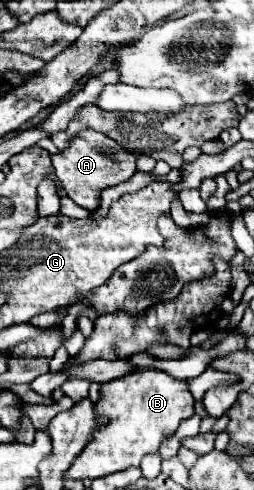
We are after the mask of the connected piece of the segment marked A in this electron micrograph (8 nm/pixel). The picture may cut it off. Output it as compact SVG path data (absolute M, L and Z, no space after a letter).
M83 129L81 133L77 133L71 139L69 147L59 151L57 155L51 155L51 161L55 167L55 175L61 181L67 197L71 197L77 205L91 211L97 209L97 199L103 189L117 185L121 181L127 181L137 171L135 169L137 157L131 151L123 149L107 135L93 129Z

